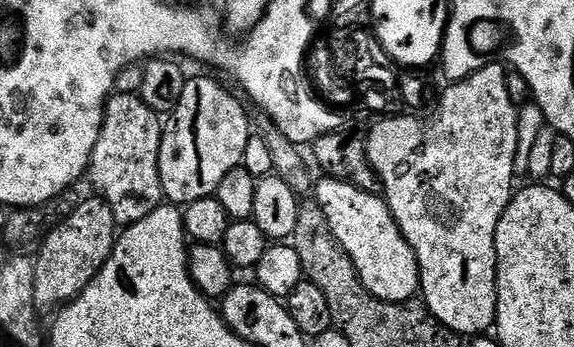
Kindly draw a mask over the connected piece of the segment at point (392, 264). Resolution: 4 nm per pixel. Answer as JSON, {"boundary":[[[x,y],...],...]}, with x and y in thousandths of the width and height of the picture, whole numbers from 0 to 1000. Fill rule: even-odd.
{"boundary":[[[561,507],[556,516],[545,539],[545,568],[557,588],[585,692],[603,718],[603,741],[613,749],[631,824],[641,830],[641,841],[648,841],[648,853],[655,853],[662,867],[700,873],[720,862],[732,836],[728,752],[721,735],[721,718],[697,669],[671,568],[634,553],[610,524],[594,524],[589,513]]]}

